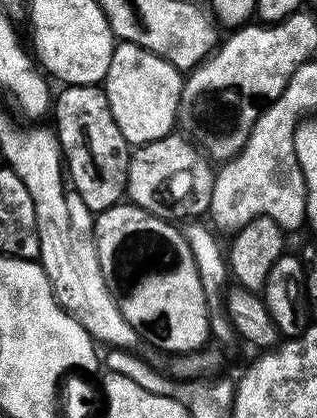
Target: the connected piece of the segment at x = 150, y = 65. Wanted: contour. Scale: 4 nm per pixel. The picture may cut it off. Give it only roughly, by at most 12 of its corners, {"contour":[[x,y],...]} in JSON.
{"contour":[[125,41],[103,87],[131,146],[174,131],[184,75]]}

